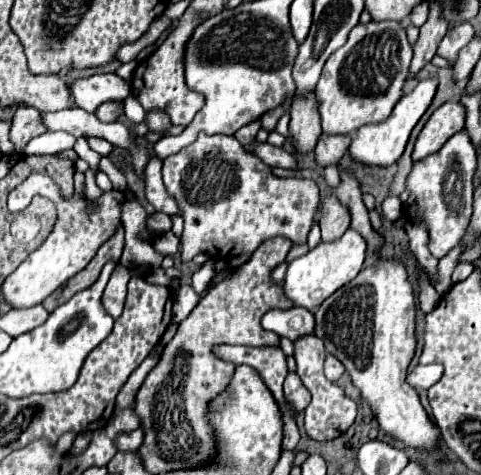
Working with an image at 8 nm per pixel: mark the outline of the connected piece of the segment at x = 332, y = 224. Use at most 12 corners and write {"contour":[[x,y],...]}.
{"contour":[[336,196],[323,199],[322,240],[338,240],[350,226]]}

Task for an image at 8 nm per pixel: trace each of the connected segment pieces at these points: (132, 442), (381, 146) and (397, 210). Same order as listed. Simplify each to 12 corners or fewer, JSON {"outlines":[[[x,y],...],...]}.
{"outlines":[[[142,428],[116,438],[118,452],[134,452],[142,444]],[[418,82],[382,126],[358,128],[352,160],[392,166],[438,82]],[[390,196],[382,203],[385,219],[395,221],[402,216],[403,202]]]}

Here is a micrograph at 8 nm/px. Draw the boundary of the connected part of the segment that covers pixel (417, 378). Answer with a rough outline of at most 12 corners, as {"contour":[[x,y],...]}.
{"contour":[[438,364],[416,366],[408,376],[412,388],[428,390],[442,376]]}

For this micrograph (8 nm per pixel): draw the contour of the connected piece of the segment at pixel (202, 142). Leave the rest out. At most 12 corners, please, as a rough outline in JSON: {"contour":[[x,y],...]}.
{"contour":[[234,136],[164,160],[182,262],[306,244],[312,180],[274,176]]}

